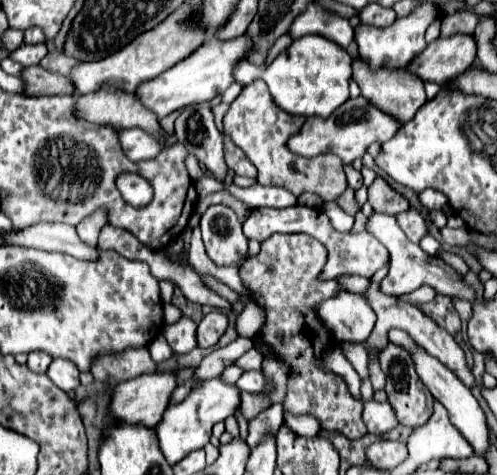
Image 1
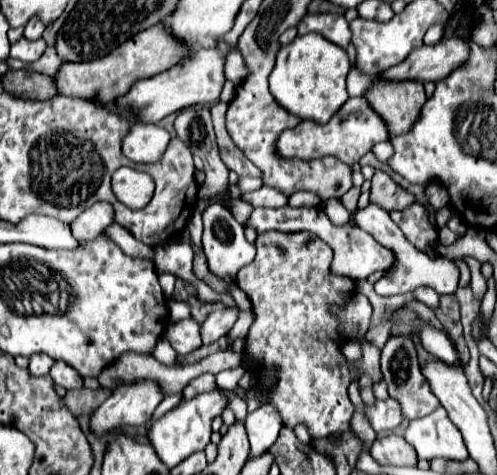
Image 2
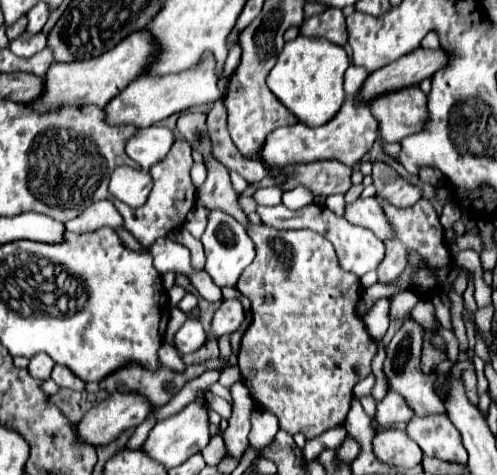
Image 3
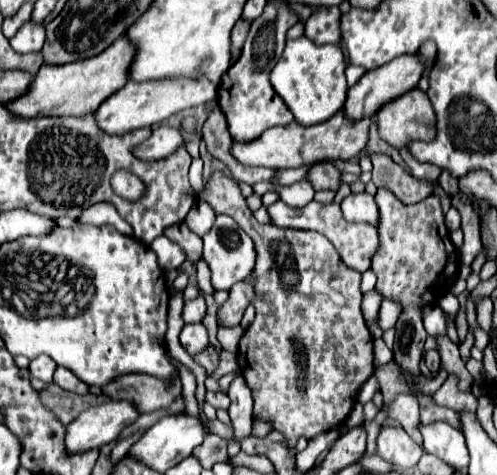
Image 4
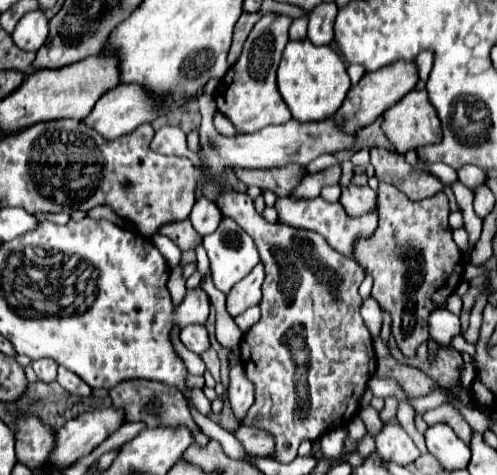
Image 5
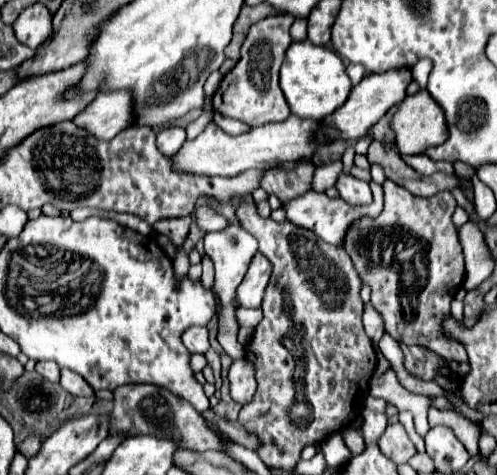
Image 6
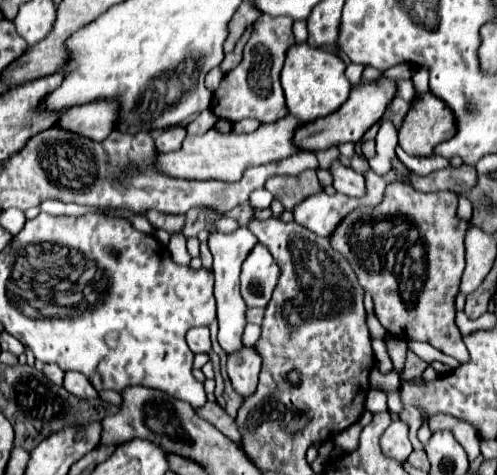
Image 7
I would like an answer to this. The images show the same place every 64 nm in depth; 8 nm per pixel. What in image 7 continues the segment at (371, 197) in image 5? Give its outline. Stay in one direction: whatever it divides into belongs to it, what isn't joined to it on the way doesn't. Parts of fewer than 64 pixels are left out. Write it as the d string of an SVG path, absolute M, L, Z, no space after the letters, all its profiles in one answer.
M338 160L332 164L332 176L334 176L334 188L340 194L346 194L350 198L362 198L366 192L366 180L362 174L356 174L350 166L342 166Z

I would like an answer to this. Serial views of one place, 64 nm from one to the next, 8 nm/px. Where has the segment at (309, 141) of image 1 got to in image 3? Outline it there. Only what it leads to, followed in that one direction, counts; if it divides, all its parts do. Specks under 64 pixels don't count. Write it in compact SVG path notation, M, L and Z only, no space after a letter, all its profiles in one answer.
M348 98L340 112L324 126L310 128L306 124L294 124L286 128L278 128L266 138L264 148L260 150L260 160L272 166L290 166L290 164L308 164L316 160L330 160L336 158L346 166L354 166L360 158L372 148L374 140L378 138L378 122L372 116L370 108L364 102Z

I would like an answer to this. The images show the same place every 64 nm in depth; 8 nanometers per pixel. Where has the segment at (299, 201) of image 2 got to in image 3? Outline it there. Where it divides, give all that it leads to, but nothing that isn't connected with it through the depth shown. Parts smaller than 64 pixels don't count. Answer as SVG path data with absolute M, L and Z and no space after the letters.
M298 186L290 192L284 192L284 198L282 198L282 204L286 204L286 208L302 208L312 202L314 202L314 194L302 186Z

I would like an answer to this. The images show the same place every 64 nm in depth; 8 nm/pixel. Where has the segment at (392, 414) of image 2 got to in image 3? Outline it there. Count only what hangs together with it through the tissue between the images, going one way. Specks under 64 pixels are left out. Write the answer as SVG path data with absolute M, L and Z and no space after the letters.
M388 392L382 402L376 404L374 420L378 428L390 428L396 424L408 424L414 413L406 401L396 392Z

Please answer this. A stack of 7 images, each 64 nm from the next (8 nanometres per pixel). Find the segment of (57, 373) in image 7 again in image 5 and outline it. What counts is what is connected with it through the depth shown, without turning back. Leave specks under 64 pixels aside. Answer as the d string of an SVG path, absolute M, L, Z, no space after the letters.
M40 358L36 362L32 362L32 370L36 372L38 380L42 382L52 382L56 378L56 362L52 358Z

